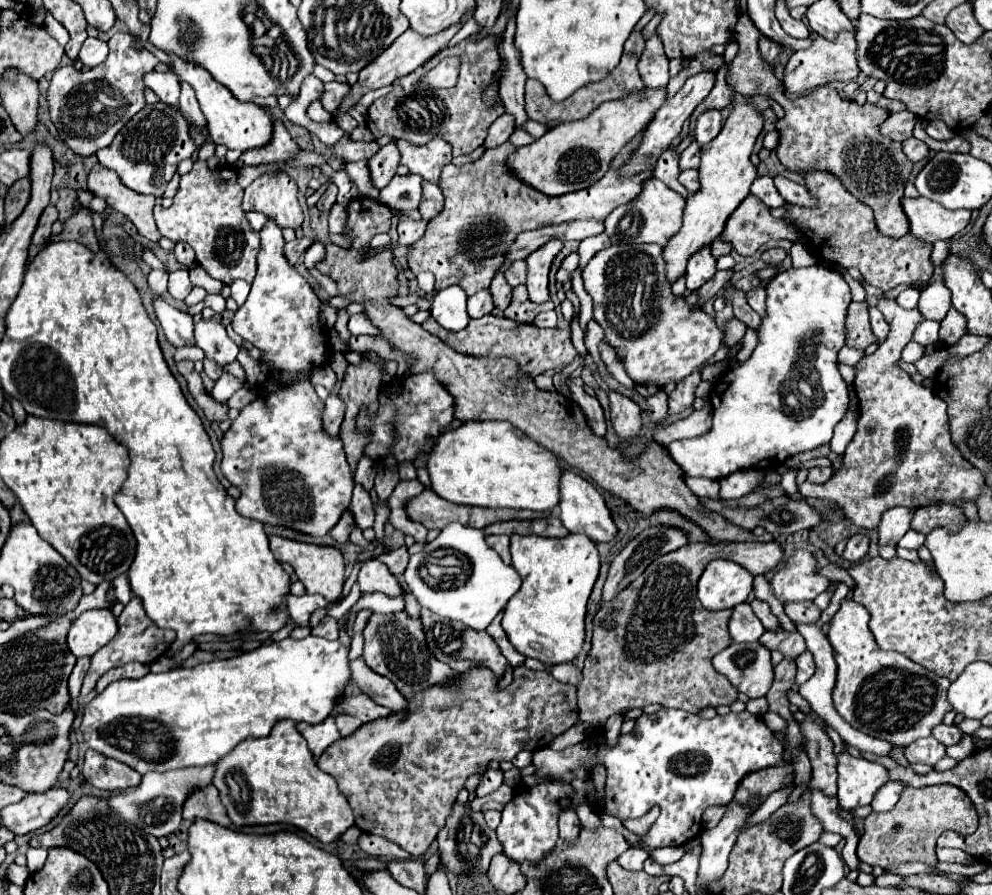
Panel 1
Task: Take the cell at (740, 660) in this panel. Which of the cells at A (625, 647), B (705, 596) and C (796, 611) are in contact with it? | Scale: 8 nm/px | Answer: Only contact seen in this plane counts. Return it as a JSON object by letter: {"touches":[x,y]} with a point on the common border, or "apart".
{"A":{"touches":[720,672]},"B":"apart","C":"apart"}

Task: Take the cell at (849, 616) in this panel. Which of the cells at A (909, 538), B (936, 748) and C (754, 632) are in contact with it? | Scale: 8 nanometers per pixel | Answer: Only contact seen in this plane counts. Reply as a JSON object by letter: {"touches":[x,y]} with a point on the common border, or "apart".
{"A":"apart","B":{"touches":[916,740]},"C":"apart"}

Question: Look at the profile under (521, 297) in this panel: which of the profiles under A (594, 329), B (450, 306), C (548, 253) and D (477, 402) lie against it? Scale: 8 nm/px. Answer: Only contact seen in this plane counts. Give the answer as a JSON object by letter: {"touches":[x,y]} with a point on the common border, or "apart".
{"A":"apart","B":"apart","C":{"touches":[533,300]},"D":"apart"}

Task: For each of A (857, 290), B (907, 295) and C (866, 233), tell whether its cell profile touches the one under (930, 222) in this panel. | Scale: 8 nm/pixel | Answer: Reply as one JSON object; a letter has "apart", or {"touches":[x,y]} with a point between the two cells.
{"A":"apart","B":"apart","C":{"touches":[920,240]}}

